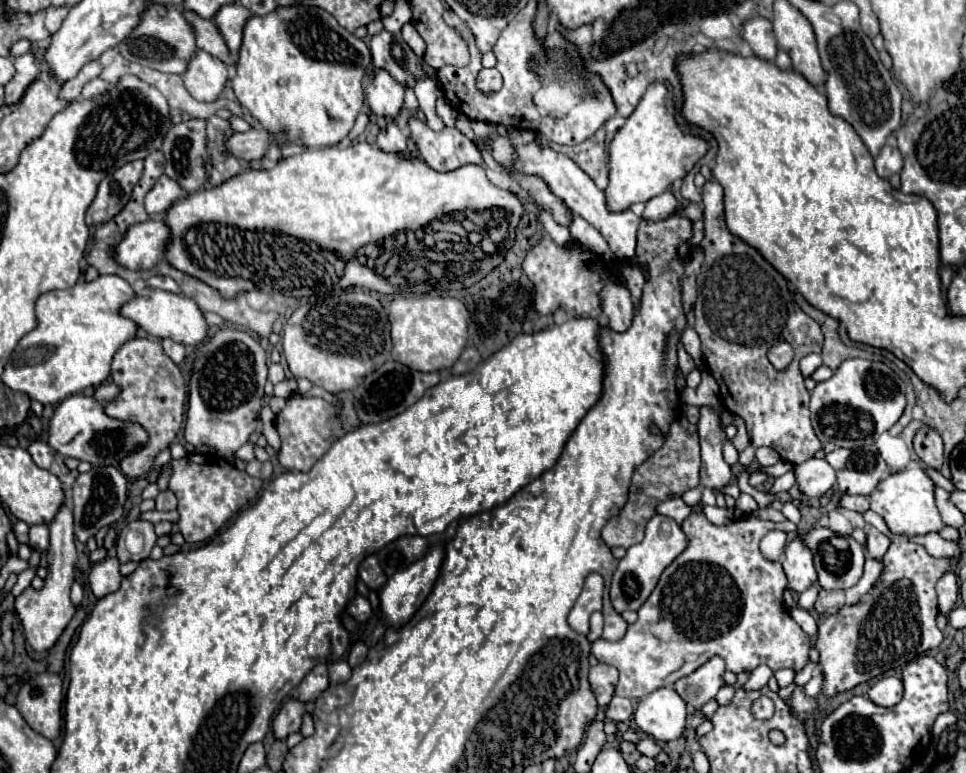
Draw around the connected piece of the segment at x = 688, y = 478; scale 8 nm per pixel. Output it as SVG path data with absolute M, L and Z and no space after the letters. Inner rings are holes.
M681 416L671 424L669 432L665 434L663 446L635 470L631 488L629 488L629 500L621 510L621 514L613 516L601 530L603 542L609 548L615 548L615 546L629 548L633 544L639 544L643 540L647 520L655 514L655 506L663 500L681 496L683 492L699 484L699 466L701 466L701 456L699 456L697 426L691 424L685 416Z

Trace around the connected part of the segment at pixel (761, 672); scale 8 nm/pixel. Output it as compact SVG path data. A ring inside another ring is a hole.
M761 666L761 668L755 668L751 672L751 678L747 680L745 684L745 690L759 690L767 684L767 680L773 676L773 670L769 666Z

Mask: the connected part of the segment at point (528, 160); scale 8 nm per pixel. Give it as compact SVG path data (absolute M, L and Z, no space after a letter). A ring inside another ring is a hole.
M535 142L527 144L527 146L517 146L517 170L525 172L525 174L537 174L541 176L549 188L563 198L563 202L581 218L585 218L591 226L595 226L603 238L609 242L609 248L613 250L613 254L621 260L633 258L635 256L635 244L637 244L637 226L641 222L639 216L635 216L631 210L625 212L609 212L605 206L605 194L593 184L593 180L573 162L569 160L565 154L559 154L555 150L551 150L547 144L545 148L537 148Z

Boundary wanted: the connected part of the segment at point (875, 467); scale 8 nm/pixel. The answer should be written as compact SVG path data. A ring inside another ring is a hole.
M873 444L851 450L837 448L827 454L825 460L833 466L837 474L837 488L843 494L867 496L887 472L887 464Z

